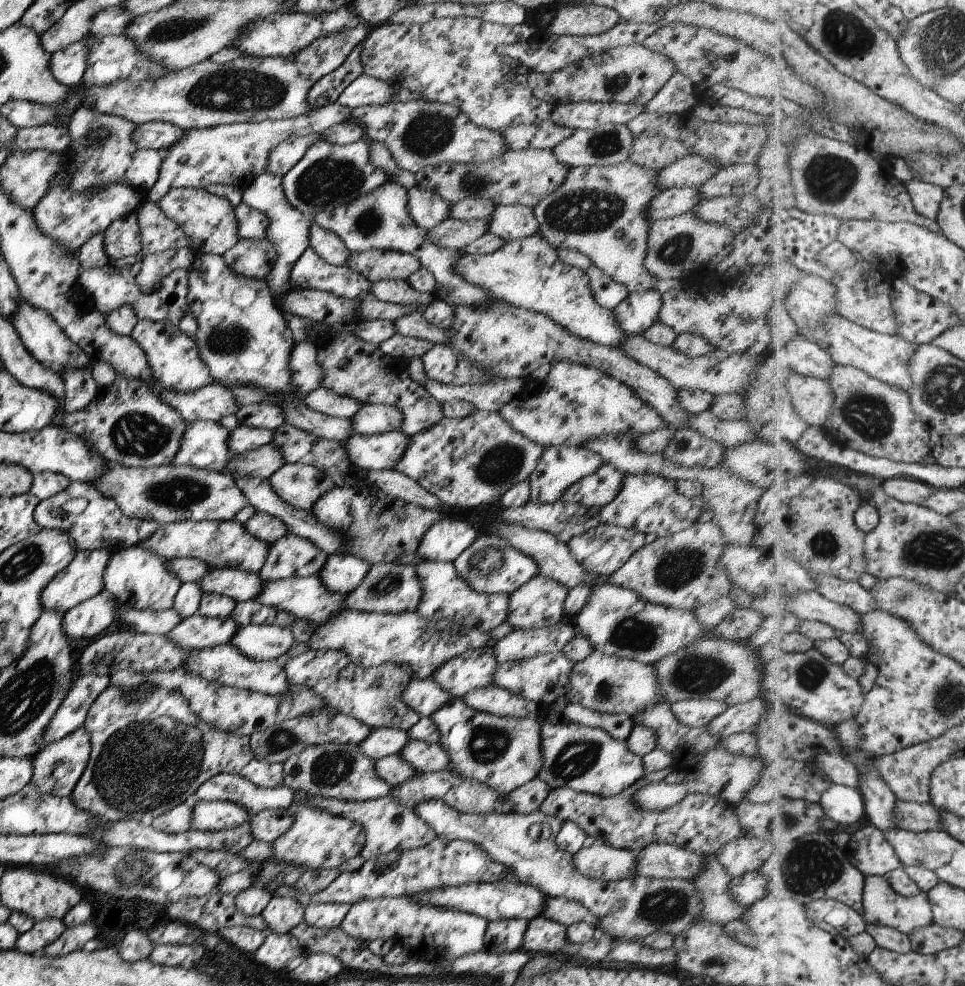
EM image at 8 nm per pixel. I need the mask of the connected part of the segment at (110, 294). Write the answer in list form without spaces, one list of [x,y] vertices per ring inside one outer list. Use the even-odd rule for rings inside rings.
[[[138,255],[119,261],[109,260],[108,264],[103,267],[92,267],[88,270],[80,269],[76,278],[77,282],[104,318],[119,307],[130,307],[137,321],[149,319],[151,322],[165,321],[176,325],[181,317],[188,312],[188,302],[186,301],[188,272],[179,268],[172,270],[164,278],[161,278],[148,293],[144,293],[135,284],[142,257],[142,255]]]

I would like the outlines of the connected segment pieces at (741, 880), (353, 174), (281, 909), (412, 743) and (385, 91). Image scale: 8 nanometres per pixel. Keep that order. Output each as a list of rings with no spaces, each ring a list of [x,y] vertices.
[[[757,871],[745,872],[728,882],[731,898],[744,908],[766,896],[765,879]]]
[[[361,138],[348,145],[331,145],[325,141],[313,142],[303,157],[281,177],[281,189],[287,203],[298,212],[313,216],[320,211],[331,212],[349,200],[363,196],[381,183],[391,180],[383,171],[373,168],[368,161],[368,142]]]
[[[272,896],[259,915],[266,924],[267,933],[282,935],[303,922],[303,911],[304,907],[298,900]]]
[[[409,739],[398,754],[415,773],[442,771],[448,766],[448,756],[438,742]]]
[[[361,74],[338,94],[336,102],[350,109],[363,105],[382,105],[389,102],[394,89],[382,80]]]

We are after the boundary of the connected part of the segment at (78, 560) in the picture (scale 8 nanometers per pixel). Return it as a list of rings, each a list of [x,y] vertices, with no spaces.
[[[107,549],[85,550],[75,552],[72,560],[41,590],[40,606],[43,611],[52,611],[61,615],[79,603],[96,596],[103,589],[103,572],[110,558]]]

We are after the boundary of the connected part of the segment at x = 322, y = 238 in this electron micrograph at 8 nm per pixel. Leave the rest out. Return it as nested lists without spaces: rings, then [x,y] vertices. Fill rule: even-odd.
[[[313,220],[308,227],[308,248],[329,264],[336,267],[346,266],[348,250],[342,240],[332,232],[321,229]]]

